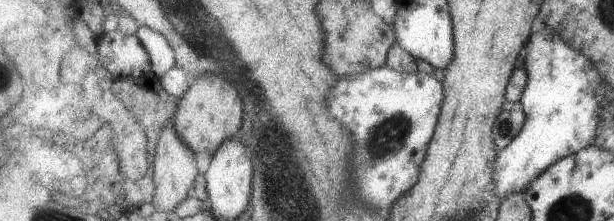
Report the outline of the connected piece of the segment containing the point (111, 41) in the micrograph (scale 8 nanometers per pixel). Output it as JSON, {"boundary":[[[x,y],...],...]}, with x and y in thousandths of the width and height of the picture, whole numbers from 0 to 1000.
{"boundary":[[[182,140],[156,176],[163,294],[171,299],[191,362],[248,326],[248,276],[221,154]]]}

